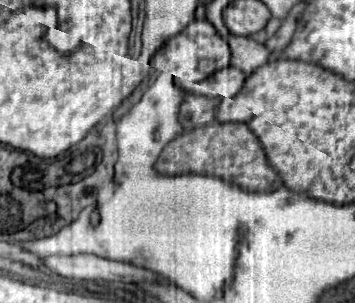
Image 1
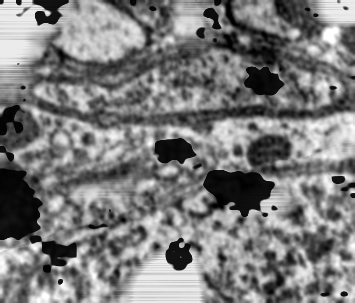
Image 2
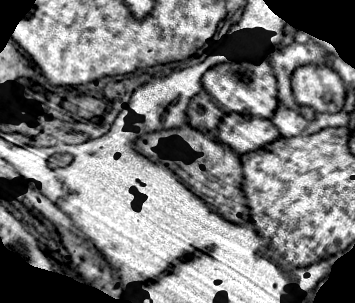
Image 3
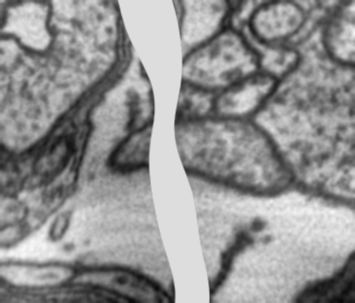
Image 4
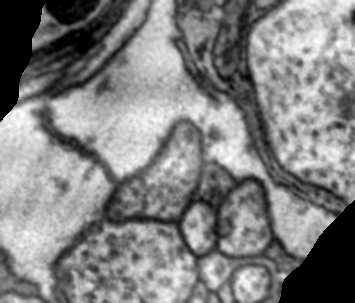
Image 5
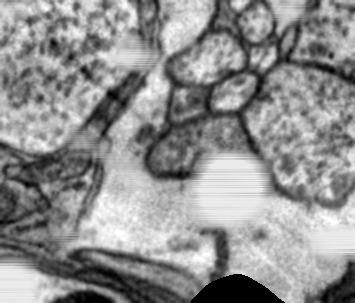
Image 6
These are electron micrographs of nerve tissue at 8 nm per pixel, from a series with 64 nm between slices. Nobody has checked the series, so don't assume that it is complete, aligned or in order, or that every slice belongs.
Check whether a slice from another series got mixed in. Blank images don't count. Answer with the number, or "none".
2

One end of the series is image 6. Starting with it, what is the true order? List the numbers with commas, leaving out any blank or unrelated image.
6, 5, 1, 4, 3

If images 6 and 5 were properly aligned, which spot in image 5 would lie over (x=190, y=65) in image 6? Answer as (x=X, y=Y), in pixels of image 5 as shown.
(x=249, y=206)

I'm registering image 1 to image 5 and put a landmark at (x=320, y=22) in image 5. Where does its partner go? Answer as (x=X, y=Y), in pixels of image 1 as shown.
(x=6, y=99)

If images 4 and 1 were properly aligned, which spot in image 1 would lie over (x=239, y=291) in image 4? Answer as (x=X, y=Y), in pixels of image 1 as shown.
(x=251, y=291)

